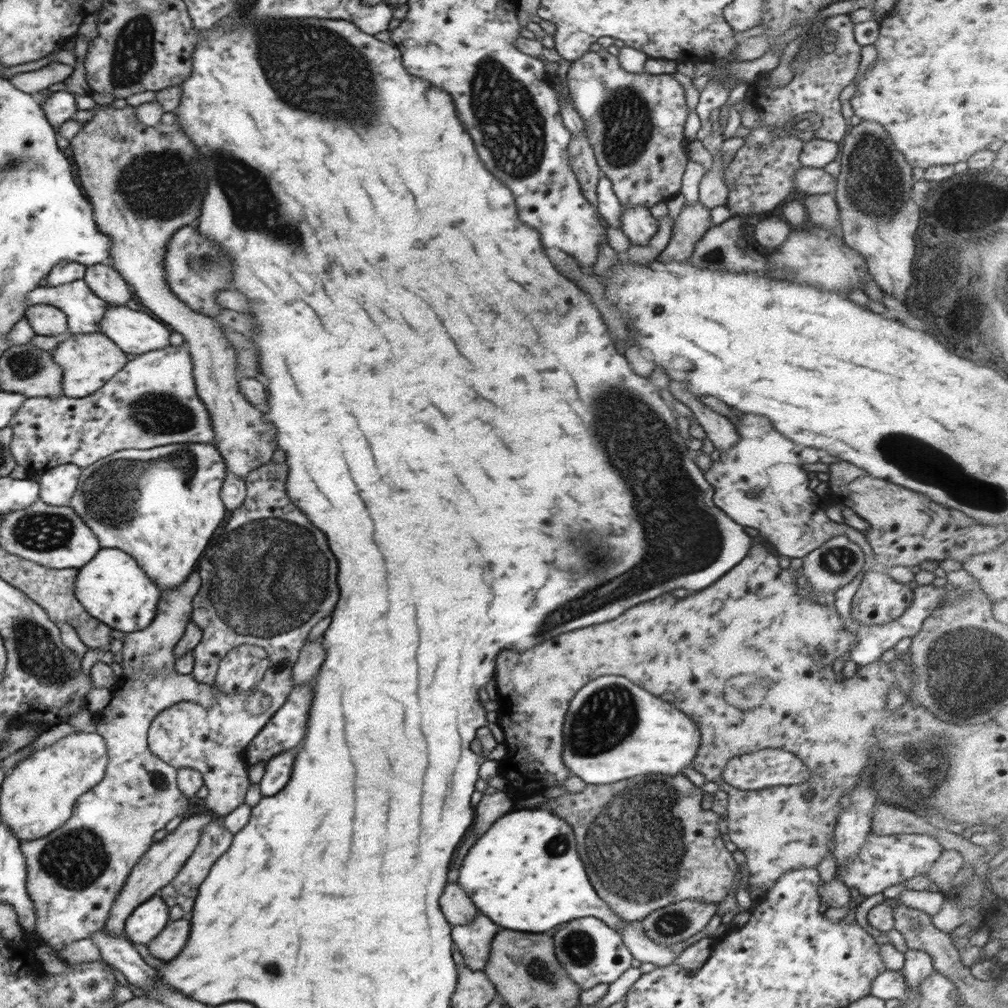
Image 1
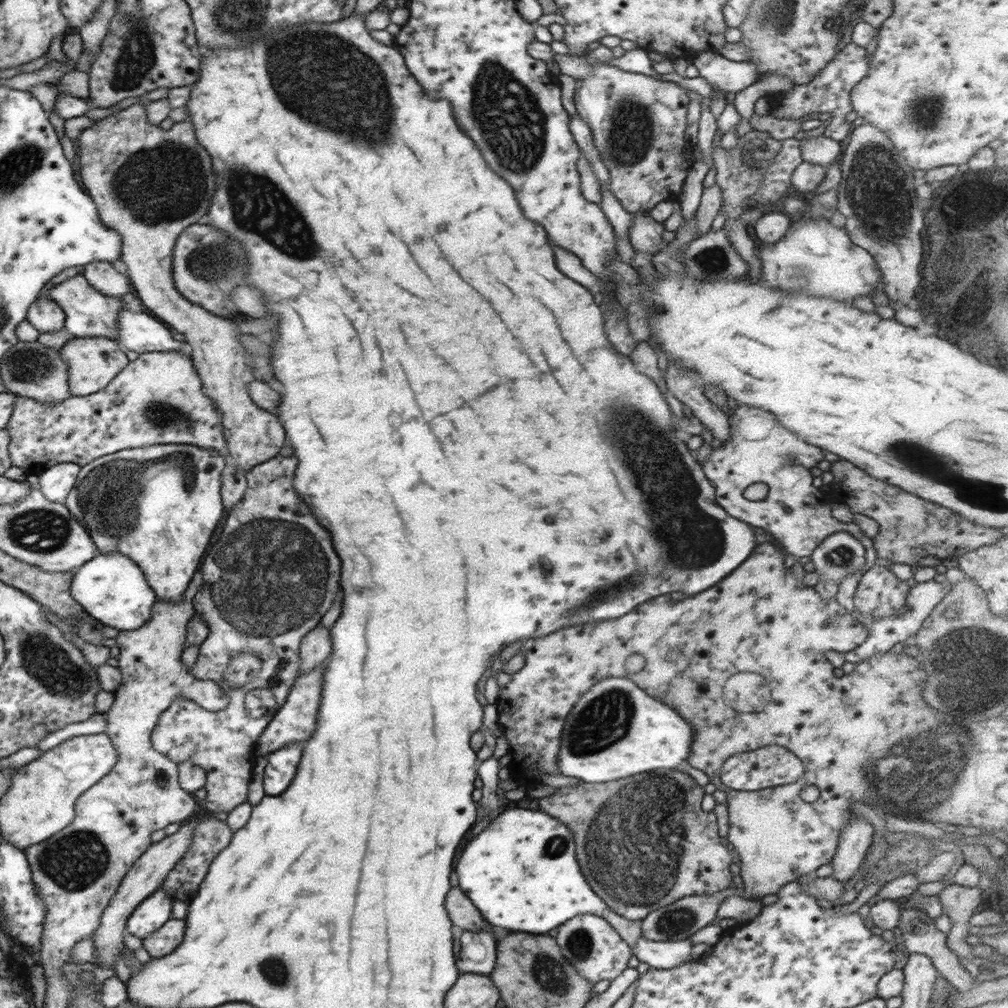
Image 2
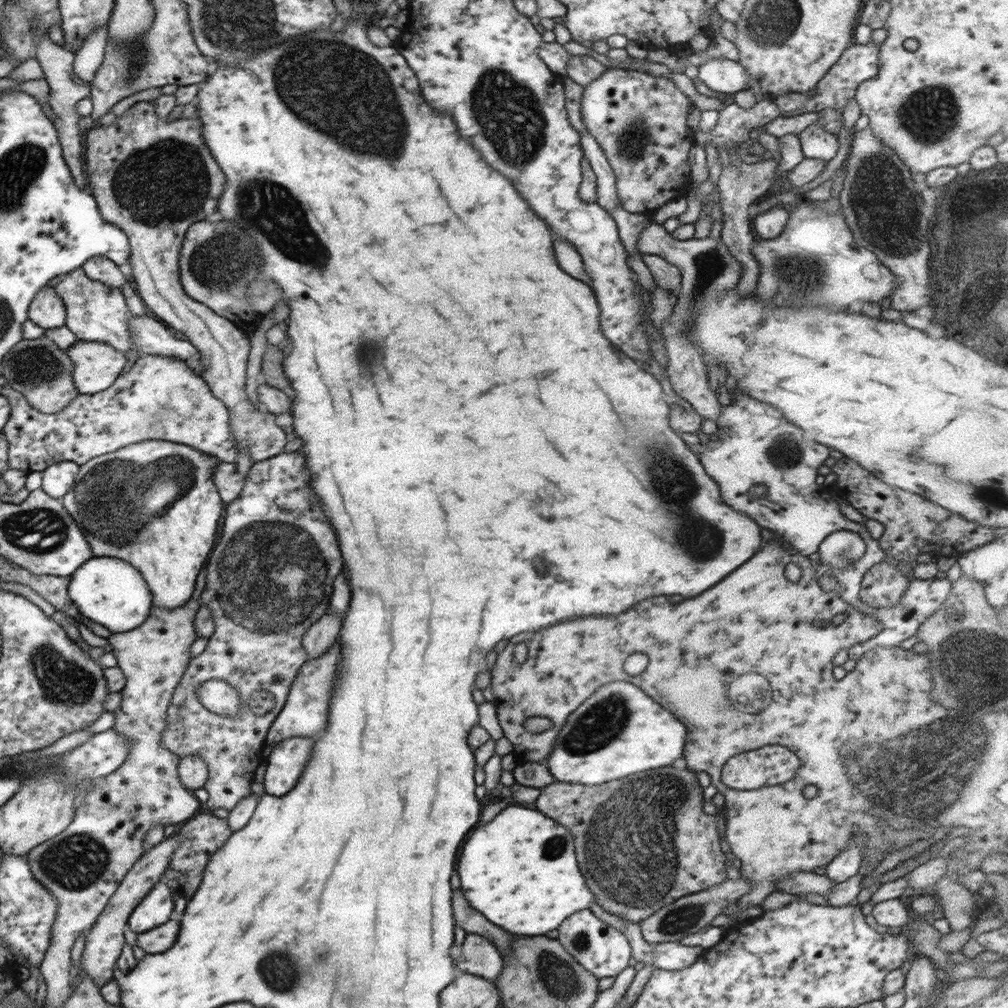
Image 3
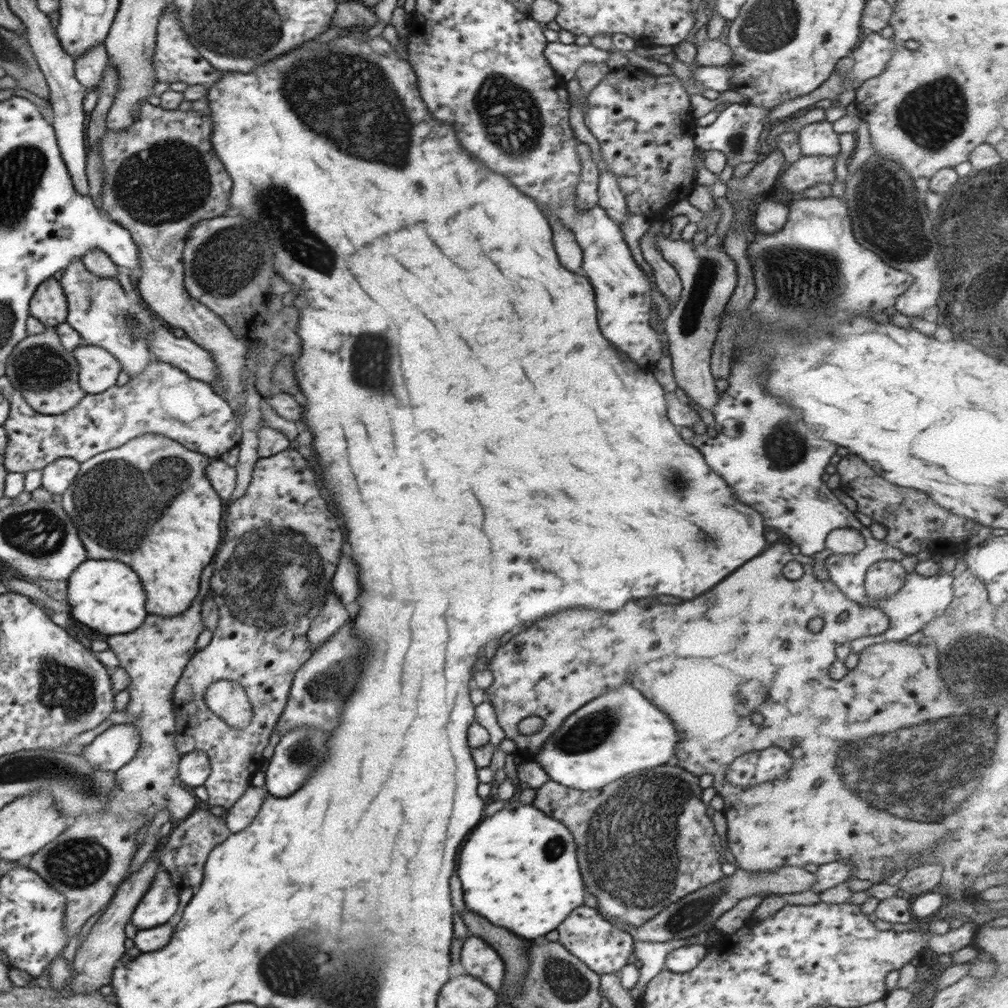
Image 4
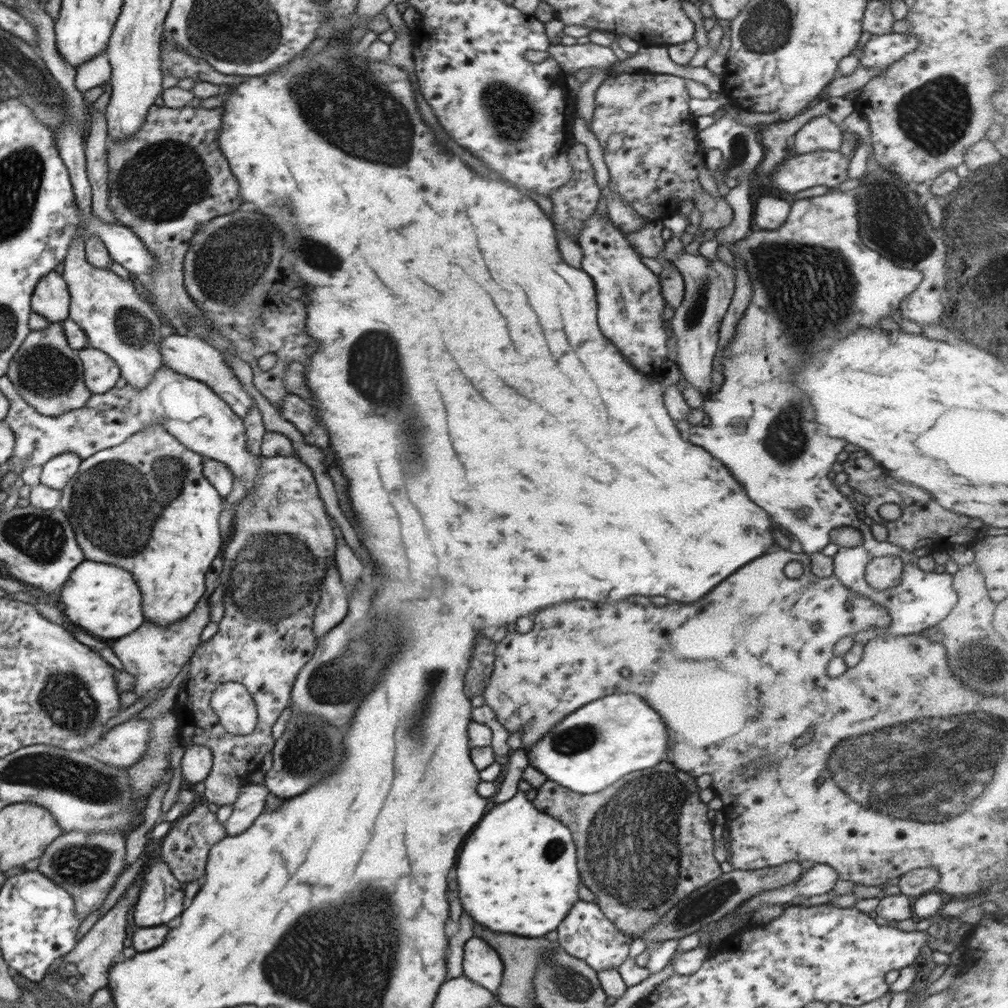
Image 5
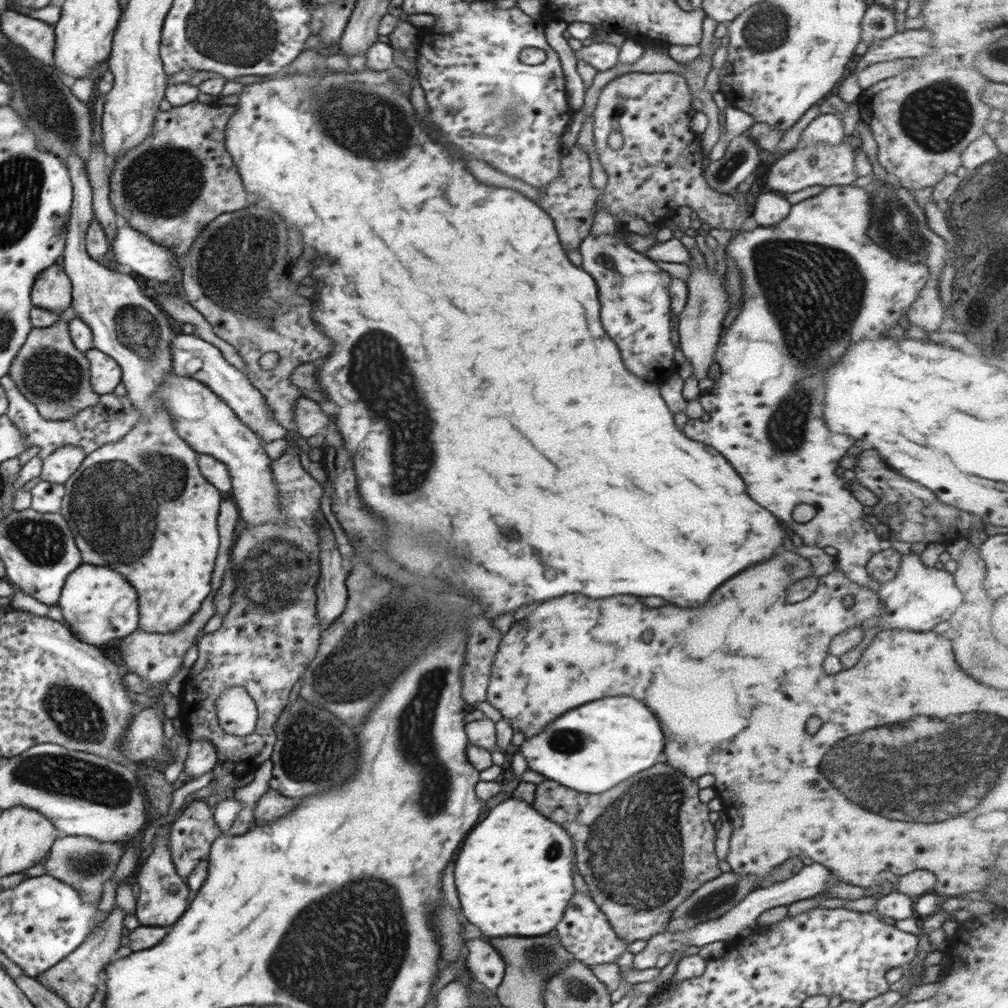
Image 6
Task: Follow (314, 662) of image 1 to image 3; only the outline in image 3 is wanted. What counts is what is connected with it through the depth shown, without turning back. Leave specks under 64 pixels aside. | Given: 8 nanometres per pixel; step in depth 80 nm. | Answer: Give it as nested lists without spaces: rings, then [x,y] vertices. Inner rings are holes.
[[[330,608],[304,634],[302,645],[309,660],[324,655],[334,643],[338,642],[339,632],[346,614],[332,613]]]

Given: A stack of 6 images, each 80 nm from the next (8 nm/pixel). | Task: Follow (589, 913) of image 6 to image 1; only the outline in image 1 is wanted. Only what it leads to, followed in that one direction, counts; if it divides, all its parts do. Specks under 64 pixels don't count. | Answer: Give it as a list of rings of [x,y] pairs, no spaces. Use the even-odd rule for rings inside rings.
[[[596,917],[578,918],[568,922],[554,934],[554,952],[565,973],[582,991],[597,984],[610,984],[628,970],[633,953],[623,943],[621,934]]]

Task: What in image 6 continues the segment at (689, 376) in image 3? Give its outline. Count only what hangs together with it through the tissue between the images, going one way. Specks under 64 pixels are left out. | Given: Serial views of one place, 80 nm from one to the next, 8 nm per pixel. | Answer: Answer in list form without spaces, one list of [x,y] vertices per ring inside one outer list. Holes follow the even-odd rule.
[[[694,260],[688,262],[690,275],[687,280],[687,301],[679,314],[678,332],[680,348],[692,366],[692,372],[698,381],[707,378],[708,368],[714,362],[714,355],[721,335],[720,329],[729,310],[728,292],[718,273],[710,272],[707,267],[694,266]]]

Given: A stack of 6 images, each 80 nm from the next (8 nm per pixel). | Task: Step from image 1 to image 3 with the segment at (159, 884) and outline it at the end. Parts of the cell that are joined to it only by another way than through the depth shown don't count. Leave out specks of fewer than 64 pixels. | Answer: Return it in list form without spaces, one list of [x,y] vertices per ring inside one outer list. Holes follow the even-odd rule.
[[[176,831],[138,859],[120,881],[116,892],[110,897],[108,904],[91,930],[86,933],[81,964],[84,973],[80,972],[80,974],[88,974],[97,986],[102,986],[113,978],[113,972],[117,968],[116,961],[122,952],[122,946],[124,946],[124,928],[126,928],[129,916],[139,902],[158,884],[158,881],[163,879],[163,874],[178,847],[179,834]]]

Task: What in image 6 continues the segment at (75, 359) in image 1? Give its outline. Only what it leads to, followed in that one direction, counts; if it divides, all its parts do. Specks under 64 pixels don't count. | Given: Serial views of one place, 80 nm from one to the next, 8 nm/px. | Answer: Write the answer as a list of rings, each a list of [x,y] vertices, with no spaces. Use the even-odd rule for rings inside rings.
[[[98,349],[87,350],[85,355],[89,360],[92,390],[99,395],[113,393],[114,388],[121,381],[120,365],[112,357]]]

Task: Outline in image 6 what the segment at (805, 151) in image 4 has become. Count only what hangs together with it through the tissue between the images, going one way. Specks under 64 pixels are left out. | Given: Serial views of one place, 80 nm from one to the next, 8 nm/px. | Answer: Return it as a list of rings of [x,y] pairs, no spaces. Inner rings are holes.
[[[821,114],[804,128],[796,148],[804,148],[816,143],[836,145],[842,143],[844,138],[842,120],[834,114]]]

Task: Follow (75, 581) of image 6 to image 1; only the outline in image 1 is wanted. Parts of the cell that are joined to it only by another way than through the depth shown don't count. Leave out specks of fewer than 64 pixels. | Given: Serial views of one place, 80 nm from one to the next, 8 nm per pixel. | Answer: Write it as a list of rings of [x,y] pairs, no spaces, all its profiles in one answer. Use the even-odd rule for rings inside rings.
[[[101,548],[76,576],[75,596],[79,603],[94,619],[120,632],[144,630],[156,617],[161,594],[135,558],[120,549]]]

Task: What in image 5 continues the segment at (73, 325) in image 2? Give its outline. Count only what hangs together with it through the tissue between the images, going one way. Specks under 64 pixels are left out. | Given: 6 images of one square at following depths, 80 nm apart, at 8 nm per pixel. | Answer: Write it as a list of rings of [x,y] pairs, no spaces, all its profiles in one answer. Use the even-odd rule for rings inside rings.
[[[80,233],[74,235],[62,265],[63,279],[71,296],[69,319],[86,333],[90,347],[105,352],[117,362],[121,378],[128,385],[144,388],[165,365],[159,342],[164,335],[172,335],[172,332],[162,324],[150,301],[136,293],[132,281],[124,281],[114,271],[96,268],[87,261],[85,240]]]

